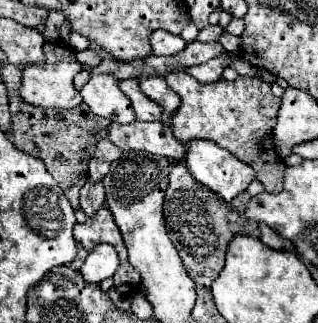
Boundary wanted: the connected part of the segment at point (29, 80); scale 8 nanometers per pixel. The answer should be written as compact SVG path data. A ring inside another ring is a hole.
M54 44L46 50L46 64L44 66L26 66L22 70L22 84L20 96L24 102L40 108L76 108L82 104L78 90L74 88L74 76L82 70L76 62L76 52L68 46Z

